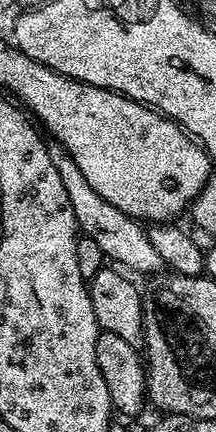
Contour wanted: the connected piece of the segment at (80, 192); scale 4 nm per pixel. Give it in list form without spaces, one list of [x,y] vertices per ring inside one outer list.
[[[52,143],[49,151],[53,158],[53,166],[57,166],[57,174],[61,174],[61,182],[65,186],[65,194],[69,194],[69,206],[73,206],[73,214],[75,215],[78,231],[82,235],[93,238],[93,242],[97,242],[97,246],[101,246],[104,257],[108,261],[116,260],[116,262],[111,262],[118,265],[120,269],[126,270],[128,273],[158,273],[155,271],[158,268],[162,269],[164,262],[161,254],[157,254],[157,250],[153,250],[153,242],[149,242],[147,237],[147,228],[140,221],[132,220],[130,216],[127,216],[121,210],[117,210],[115,206],[109,206],[109,202],[105,202],[89,186],[89,182],[85,182],[81,170],[77,170],[77,166],[71,161],[71,155],[60,144]]]

